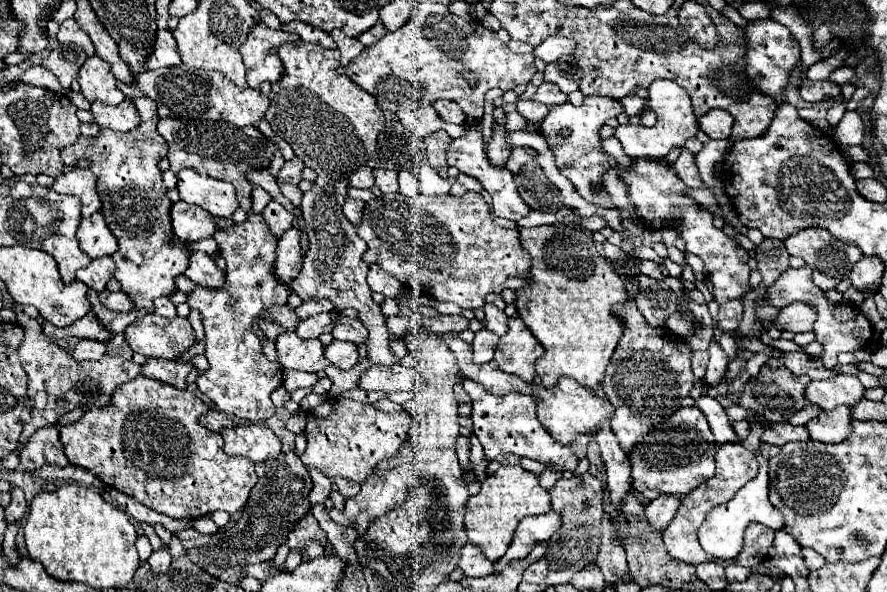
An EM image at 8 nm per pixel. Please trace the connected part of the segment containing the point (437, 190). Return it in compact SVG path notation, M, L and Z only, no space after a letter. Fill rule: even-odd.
M429 166L417 168L415 176L419 182L419 190L423 194L449 194L449 190L451 190L451 182L437 176Z

